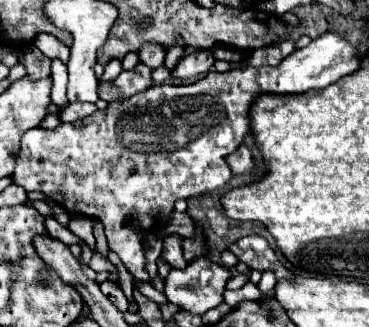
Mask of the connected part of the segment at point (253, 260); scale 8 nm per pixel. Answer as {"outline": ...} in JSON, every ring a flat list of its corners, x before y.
{"outline":[[249,235,243,237,233,244,231,252,245,262,247,266,251,266,253,270,273,270,277,274,277,278,291,278,291,272,287,272,281,262,277,260,275,252,269,248,267,240,257,235]]}

